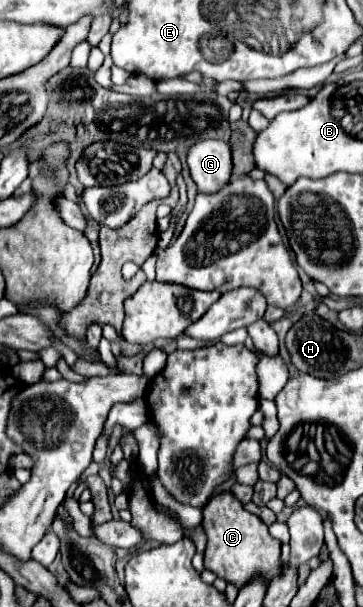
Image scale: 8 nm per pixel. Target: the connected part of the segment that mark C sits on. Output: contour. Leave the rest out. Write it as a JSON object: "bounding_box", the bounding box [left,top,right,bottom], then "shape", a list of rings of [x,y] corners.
{"bounding_box":[202,492,282,590],"shape":[[[222,492],[214,496],[208,506],[202,510],[204,520],[202,526],[208,536],[208,546],[204,552],[204,566],[214,572],[218,578],[236,586],[238,590],[246,586],[254,576],[272,582],[272,578],[282,574],[280,560],[280,542],[268,534],[268,526],[260,522],[254,514],[246,512],[242,502],[236,500],[230,492]]]}

